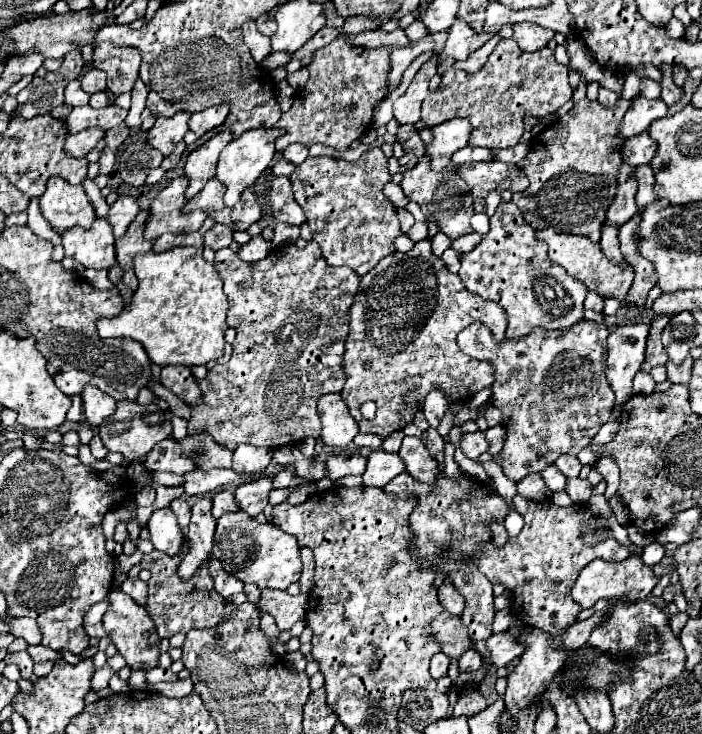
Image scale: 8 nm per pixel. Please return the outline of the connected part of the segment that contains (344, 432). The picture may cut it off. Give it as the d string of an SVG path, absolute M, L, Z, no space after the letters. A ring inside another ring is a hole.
M328 393L318 399L318 415L322 421L320 439L330 447L346 447L358 433L358 423L350 415L340 393Z

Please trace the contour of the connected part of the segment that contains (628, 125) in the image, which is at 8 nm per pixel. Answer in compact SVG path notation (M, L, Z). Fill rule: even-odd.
M636 97L632 99L632 107L626 111L622 125L618 129L618 137L622 143L638 133L644 133L652 121L666 117L666 105L662 101L650 101L646 97ZM656 103L656 105L654 105Z

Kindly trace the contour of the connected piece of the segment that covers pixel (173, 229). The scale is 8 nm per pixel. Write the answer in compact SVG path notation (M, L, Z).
M182 175L170 181L170 185L158 193L158 197L152 201L152 215L144 229L146 239L158 239L164 233L192 233L202 227L207 213L182 213L182 207L186 205L186 187L188 177Z

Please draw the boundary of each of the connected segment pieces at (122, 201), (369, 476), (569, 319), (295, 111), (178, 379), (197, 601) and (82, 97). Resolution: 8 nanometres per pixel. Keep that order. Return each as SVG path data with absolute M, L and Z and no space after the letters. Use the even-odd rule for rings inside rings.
M120 195L114 205L110 205L108 211L108 221L114 227L114 237L122 237L132 223L132 219L138 215L140 207L130 195Z
M380 449L380 451L372 451L372 455L368 457L368 465L362 479L364 479L364 485L384 487L402 471L406 471L406 465L400 459L400 455Z
M512 201L500 203L496 213L490 217L490 231L482 237L482 243L474 251L460 255L460 263L462 267L458 275L462 277L466 289L484 299L496 301L506 311L508 315L506 339L518 341L520 337L526 337L528 333L532 333L534 327L568 329L570 325L576 325L578 321L584 319L584 299L588 289L580 281L572 279L560 265L554 265L552 261L548 261L546 243L536 239L536 229L524 221L520 209Z
M338 37L330 45L316 51L316 57L308 69L310 79L306 87L296 93L290 111L282 113L280 121L276 123L276 127L284 131L284 135L276 141L276 149L284 151L290 143L302 143L306 147L326 143L338 151L344 151L370 127L374 107L386 97L390 51L366 49Z
M184 365L162 367L160 379L162 379L164 387L168 387L176 397L180 397L188 405L196 405L202 399L202 393L196 385L196 379L194 379L192 371Z
M186 543L180 555L170 557L162 551L153 550L146 554L140 562L142 569L148 569L152 573L148 581L148 603L146 611L152 617L152 621L158 625L160 639L170 639L176 633L188 633L190 629L210 629L218 625L220 621L228 619L234 611L234 605L226 605L224 599L214 591L212 577L208 575L208 563L204 561L202 567L194 573L190 581L180 581L178 577L178 563L184 559L184 553L188 551Z
M78 79L66 87L66 103L68 105L78 107L78 105L86 105L88 101L90 101L90 95L82 91L82 87L78 85Z

